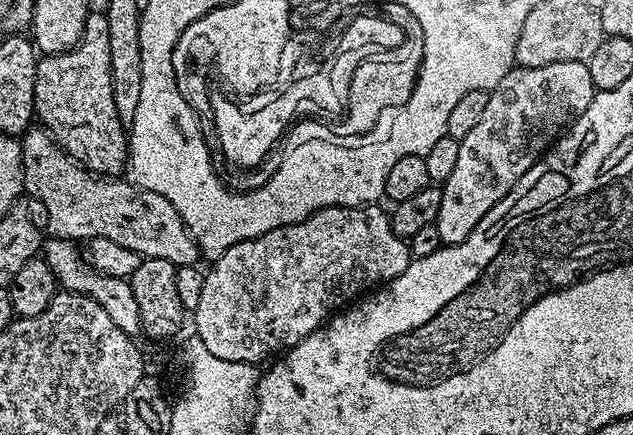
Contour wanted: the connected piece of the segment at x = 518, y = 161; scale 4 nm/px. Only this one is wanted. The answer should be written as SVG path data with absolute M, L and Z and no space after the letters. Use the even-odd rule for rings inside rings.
M583 60L571 62L551 62L533 68L514 66L509 73L502 78L499 86L495 86L489 92L487 110L483 110L483 118L475 125L471 134L467 134L460 140L459 158L456 159L455 170L445 180L441 188L441 201L439 202L439 214L437 215L437 229L442 245L458 244L463 242L475 230L475 226L506 196L514 186L531 170L531 166L540 160L551 145L575 123L591 106L595 95L595 89L591 82L591 70L588 63Z

